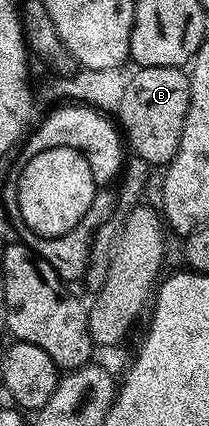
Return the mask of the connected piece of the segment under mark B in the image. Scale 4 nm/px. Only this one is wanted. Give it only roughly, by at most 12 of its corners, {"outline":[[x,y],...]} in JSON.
{"outline":[[138,67],[119,109],[132,155],[168,165],[188,109],[188,71]]}

